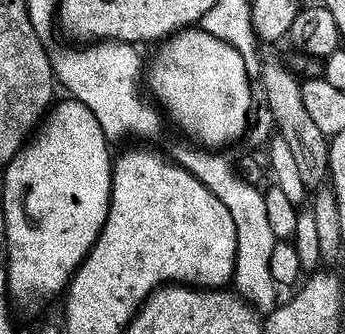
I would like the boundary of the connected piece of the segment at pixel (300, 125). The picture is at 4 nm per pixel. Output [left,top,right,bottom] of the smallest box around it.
[260,56,329,190]

